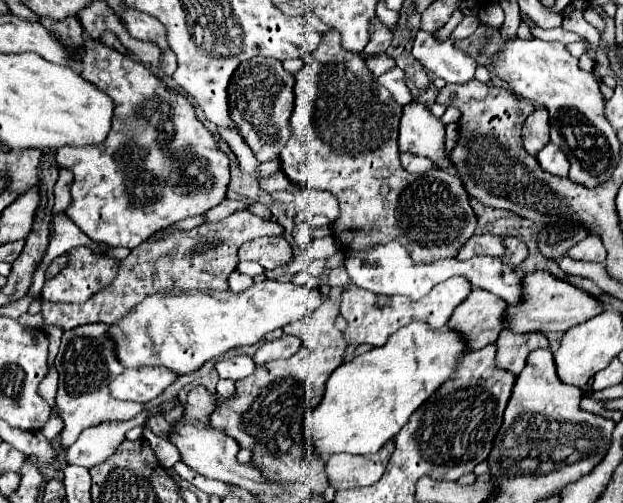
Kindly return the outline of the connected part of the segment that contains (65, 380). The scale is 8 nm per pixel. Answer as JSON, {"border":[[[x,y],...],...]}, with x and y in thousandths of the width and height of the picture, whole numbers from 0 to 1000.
{"border":[[[144,642],[128,646],[122,654],[103,658],[96,702],[90,710],[90,738],[96,742],[93,753],[93,781],[90,781],[90,809],[100,817],[103,853],[96,861],[100,889],[112,889],[132,853],[167,841],[167,837],[202,837],[218,829],[234,813],[231,801],[209,801],[193,797],[177,785],[177,757],[189,750],[199,730],[189,722],[189,710],[183,710],[183,694],[177,674],[177,646],[170,642]]]}

